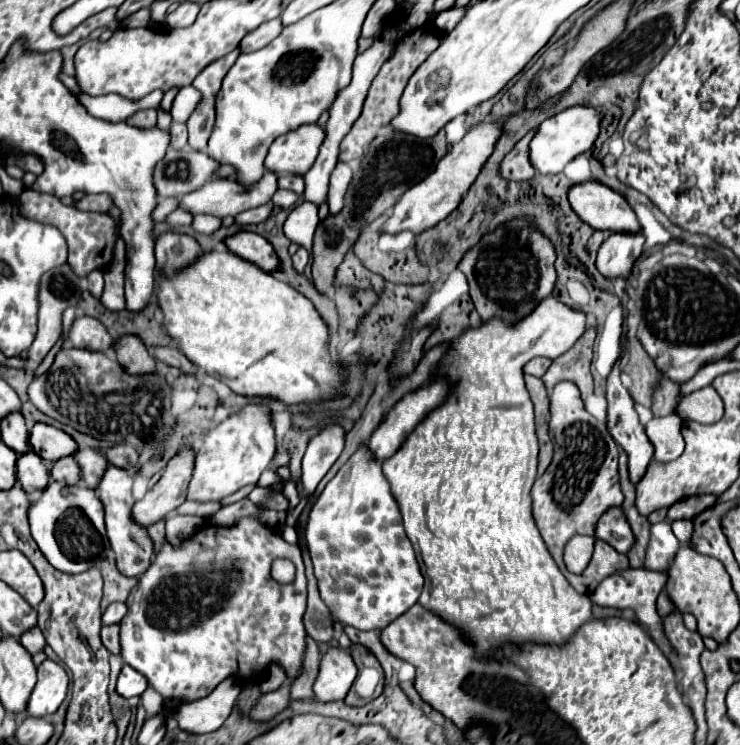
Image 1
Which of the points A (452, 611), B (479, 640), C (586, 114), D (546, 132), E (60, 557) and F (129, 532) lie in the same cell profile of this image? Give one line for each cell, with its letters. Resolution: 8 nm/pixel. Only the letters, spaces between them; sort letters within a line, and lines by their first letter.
A B
C D
E
F

